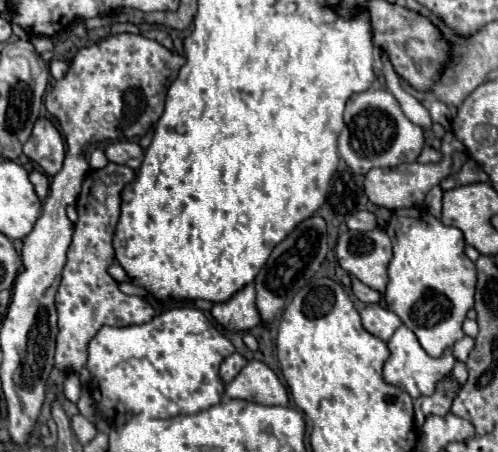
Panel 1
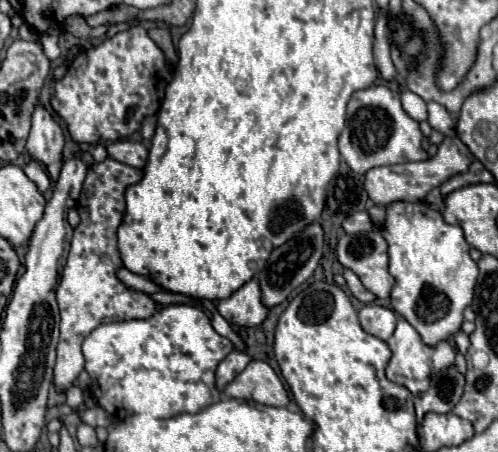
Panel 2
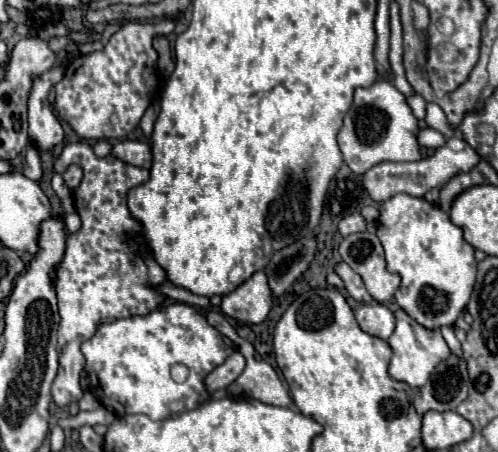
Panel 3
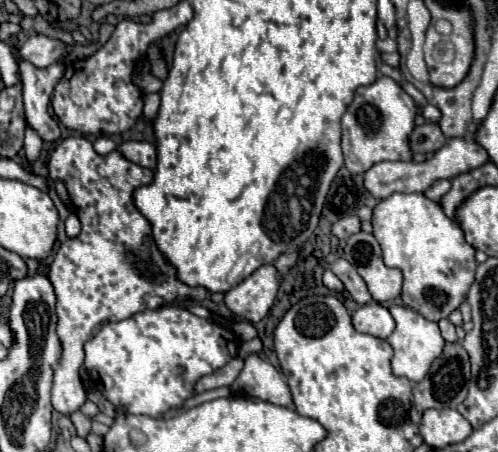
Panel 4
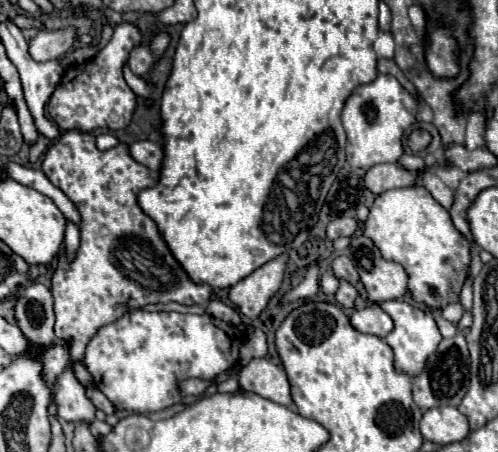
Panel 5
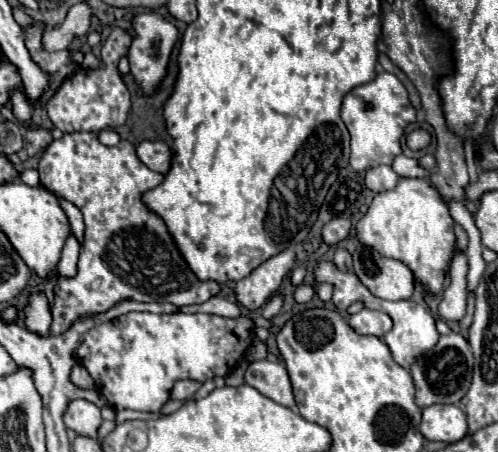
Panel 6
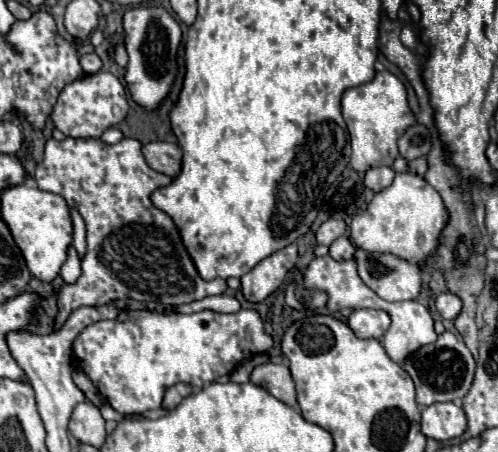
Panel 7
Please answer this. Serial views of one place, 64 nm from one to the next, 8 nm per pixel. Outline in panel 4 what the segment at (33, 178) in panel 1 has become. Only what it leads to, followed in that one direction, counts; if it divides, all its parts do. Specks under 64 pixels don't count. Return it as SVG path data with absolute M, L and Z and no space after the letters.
M26 124L26 138L24 138L24 150L26 150L26 156L28 156L28 162L32 164L38 154L40 154L40 148L42 148L42 138L38 136L36 130L32 130L28 124Z

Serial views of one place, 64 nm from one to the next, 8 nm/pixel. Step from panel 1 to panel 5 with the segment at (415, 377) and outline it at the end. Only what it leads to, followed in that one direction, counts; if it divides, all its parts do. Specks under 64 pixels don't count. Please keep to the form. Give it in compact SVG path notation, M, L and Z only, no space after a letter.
M388 300L388 302L380 302L378 306L386 314L390 314L390 318L394 320L394 330L386 336L386 342L394 352L396 370L402 370L410 376L416 376L416 372L420 372L420 368L424 368L428 356L432 352L436 352L436 344L440 344L440 340L442 340L432 314L428 310L424 312L422 308L408 304L408 302L402 302L402 300Z

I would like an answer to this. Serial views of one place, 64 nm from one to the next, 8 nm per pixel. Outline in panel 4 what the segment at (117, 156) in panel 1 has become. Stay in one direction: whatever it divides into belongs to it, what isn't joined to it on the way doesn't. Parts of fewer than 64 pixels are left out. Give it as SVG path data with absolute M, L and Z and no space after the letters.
M124 142L118 148L130 162L142 168L156 168L156 146L150 142Z

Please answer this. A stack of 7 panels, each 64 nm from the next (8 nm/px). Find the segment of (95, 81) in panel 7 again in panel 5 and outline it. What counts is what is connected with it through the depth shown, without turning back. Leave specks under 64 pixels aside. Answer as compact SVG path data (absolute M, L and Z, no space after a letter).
M128 22L114 26L110 42L92 60L70 66L64 72L60 84L56 86L48 102L50 120L62 130L80 132L94 132L98 128L112 132L126 128L136 108L136 96L122 78L122 66L124 62L128 62L128 54L136 44L140 44L140 32L136 30L136 26Z

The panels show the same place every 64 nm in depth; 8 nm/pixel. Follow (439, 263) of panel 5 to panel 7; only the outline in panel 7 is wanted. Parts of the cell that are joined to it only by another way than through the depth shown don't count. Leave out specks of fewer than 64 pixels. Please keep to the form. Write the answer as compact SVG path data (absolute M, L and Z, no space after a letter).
M396 172L394 182L376 192L368 208L352 218L350 236L356 248L366 252L388 252L418 264L424 264L426 256L432 256L440 230L446 226L448 214L444 210L440 194L414 172Z

